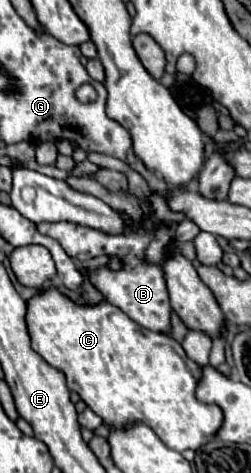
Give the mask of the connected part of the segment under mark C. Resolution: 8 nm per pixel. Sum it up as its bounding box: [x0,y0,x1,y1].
[27,288,221,452]

